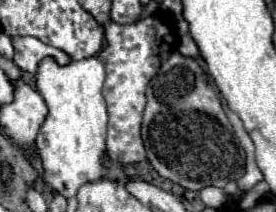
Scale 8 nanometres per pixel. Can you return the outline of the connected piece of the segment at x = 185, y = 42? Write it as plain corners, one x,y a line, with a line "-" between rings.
180,36
178,50
180,50
184,56
198,56
198,46
194,44
194,40
192,40
190,36

